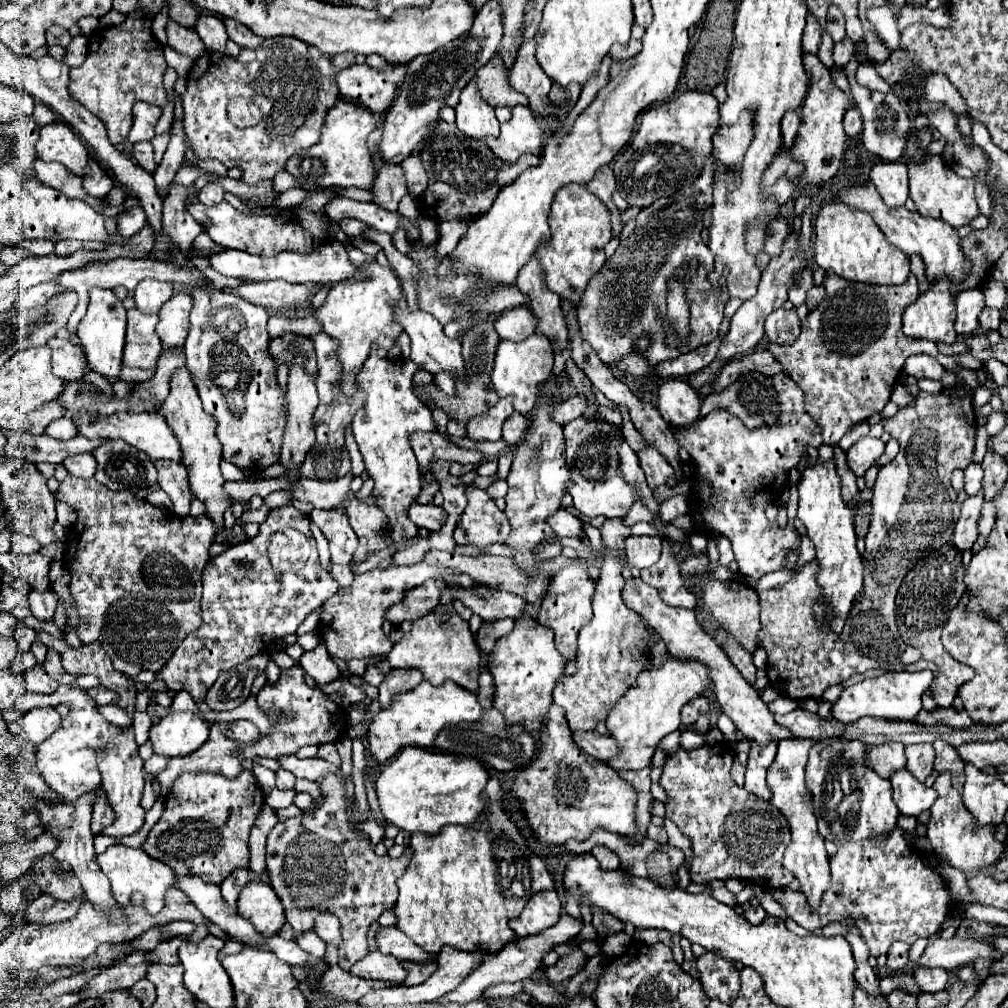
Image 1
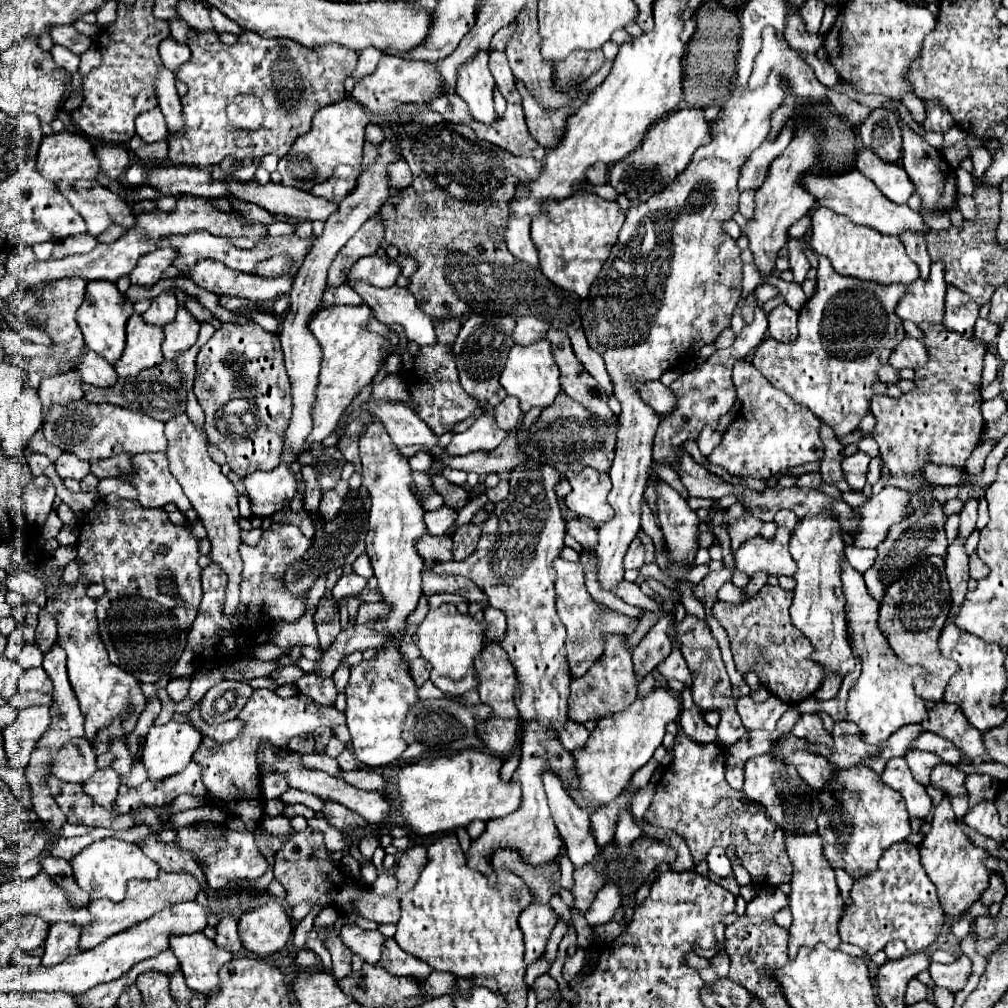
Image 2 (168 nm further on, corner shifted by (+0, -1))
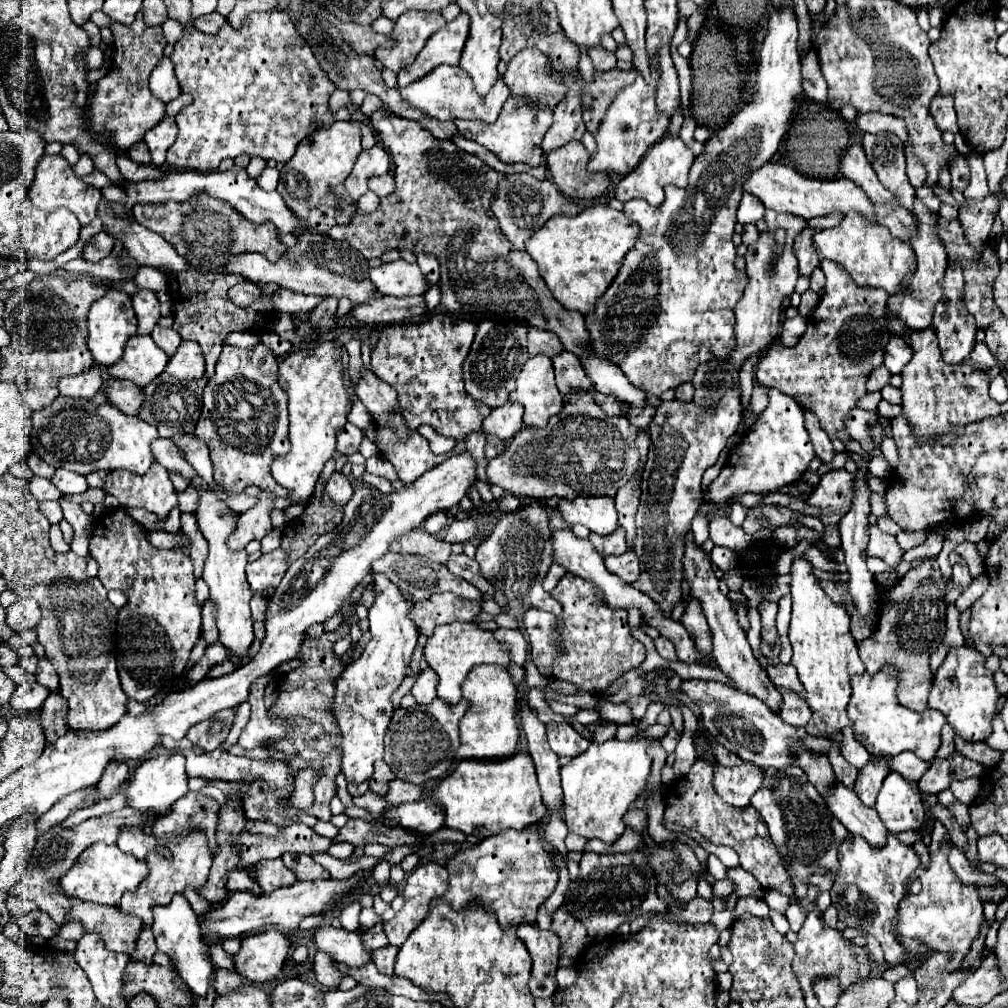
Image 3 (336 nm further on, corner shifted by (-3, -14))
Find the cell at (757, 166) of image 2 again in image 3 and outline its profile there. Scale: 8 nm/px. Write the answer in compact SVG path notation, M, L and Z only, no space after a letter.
M743 194L741 204L737 208L737 222L741 224L755 224L765 214L765 206L751 194Z

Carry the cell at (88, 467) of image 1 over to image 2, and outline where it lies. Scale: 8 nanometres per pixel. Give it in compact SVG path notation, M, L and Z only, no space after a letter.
M62 453L58 459L56 459L56 471L62 479L70 477L70 479L76 479L76 481L82 481L88 473L90 473L90 463L88 461L82 461L78 457L74 457L72 453Z

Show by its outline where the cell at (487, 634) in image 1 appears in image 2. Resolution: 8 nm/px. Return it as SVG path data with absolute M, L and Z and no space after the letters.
M486 607L484 615L486 615L486 623L488 623L486 639L502 641L502 637L506 637L506 615L502 615L502 611L498 611L494 607Z

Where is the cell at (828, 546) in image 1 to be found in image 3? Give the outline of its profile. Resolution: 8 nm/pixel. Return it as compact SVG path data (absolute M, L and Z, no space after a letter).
M797 558L791 566L791 598L793 612L789 624L789 640L793 646L791 664L799 672L799 680L805 686L807 704L813 710L809 726L805 728L813 736L827 738L833 732L851 726L847 716L847 704L851 698L851 676L863 674L865 666L859 660L857 644L849 632L849 614L843 606L833 604L819 588L817 578L811 574L813 564L805 558Z

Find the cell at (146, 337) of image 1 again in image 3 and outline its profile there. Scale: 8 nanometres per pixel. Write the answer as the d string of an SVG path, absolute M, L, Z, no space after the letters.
M133 336L125 344L121 360L109 366L109 376L131 380L137 386L147 386L165 370L167 362L167 354L153 342L151 336Z

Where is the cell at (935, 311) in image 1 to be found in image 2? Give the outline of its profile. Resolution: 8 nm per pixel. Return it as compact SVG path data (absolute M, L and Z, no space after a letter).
M932 263L928 281L916 279L912 285L908 285L908 293L898 303L896 315L902 321L912 321L916 325L924 321L942 323L944 297L946 297L946 283L942 263Z

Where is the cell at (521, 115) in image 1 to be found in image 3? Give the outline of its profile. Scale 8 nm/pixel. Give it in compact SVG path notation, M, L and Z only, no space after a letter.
M527 96L521 98L509 98L499 114L499 118L495 120L495 124L487 124L481 120L457 120L457 130L461 132L461 136L465 136L467 140L479 142L481 146L485 146L487 150L491 150L499 160L507 162L507 164L515 164L515 162L525 162L531 166L539 166L543 160L543 152L541 152L541 140L545 136L545 132L549 130L553 122L553 110L547 108L539 108L535 104L529 104Z

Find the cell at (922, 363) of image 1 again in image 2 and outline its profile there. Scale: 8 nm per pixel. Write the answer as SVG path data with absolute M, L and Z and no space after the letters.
M906 337L906 341L902 341L890 355L890 365L894 369L904 369L904 367L916 369L916 367L926 365L926 361L928 361L926 347L918 339L912 339L912 337Z

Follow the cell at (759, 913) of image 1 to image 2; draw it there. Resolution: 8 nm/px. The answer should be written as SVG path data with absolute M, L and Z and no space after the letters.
M778 887L776 889L764 889L754 897L754 901L748 903L746 915L766 919L766 917L774 917L774 913L778 913L786 905L788 905L788 897Z

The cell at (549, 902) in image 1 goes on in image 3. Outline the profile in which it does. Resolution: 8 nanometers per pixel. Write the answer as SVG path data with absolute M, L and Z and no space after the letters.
M521 924L517 928L517 938L525 944L533 958L533 972L529 988L533 998L551 998L557 990L557 958L559 958L559 938L551 930L539 930L537 926Z

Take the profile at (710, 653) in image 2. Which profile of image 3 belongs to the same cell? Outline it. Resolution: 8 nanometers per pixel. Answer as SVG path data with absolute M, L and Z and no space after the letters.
M689 598L689 604L685 608L685 614L681 616L681 624L687 628L687 632L695 638L697 650L703 654L711 654L711 634L709 626L705 622L705 614L701 610L701 604L695 598Z

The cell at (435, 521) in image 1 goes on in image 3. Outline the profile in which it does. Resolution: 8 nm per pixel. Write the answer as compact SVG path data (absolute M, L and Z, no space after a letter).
M467 518L467 520L453 520L441 534L441 538L445 542L459 542L459 544L465 544L469 540L473 540L477 536L477 524L473 518Z

